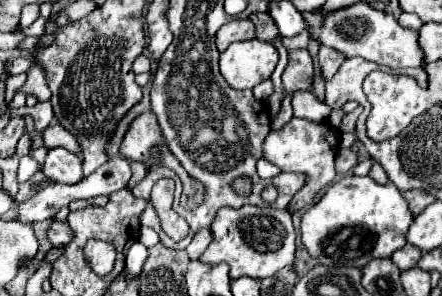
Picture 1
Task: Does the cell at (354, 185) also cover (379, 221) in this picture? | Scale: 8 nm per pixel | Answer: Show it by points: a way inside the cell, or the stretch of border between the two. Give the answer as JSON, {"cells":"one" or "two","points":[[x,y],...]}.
{"cells":"one","points":[[380,193]]}

